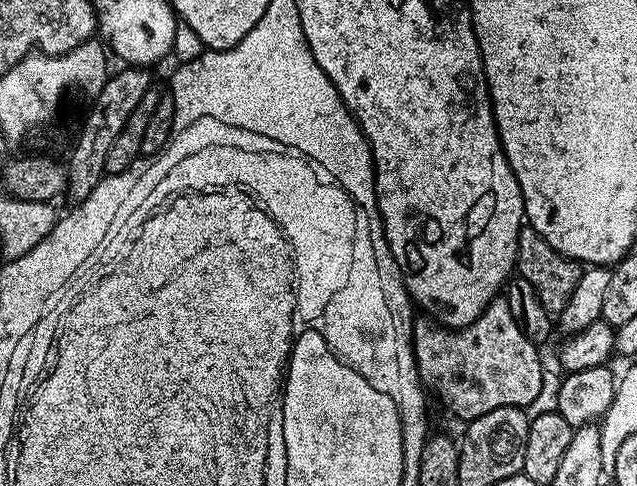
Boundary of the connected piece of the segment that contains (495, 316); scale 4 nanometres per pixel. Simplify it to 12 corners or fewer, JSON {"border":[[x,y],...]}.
{"border":[[508,296],[413,325],[417,378],[461,423],[525,409],[545,373]]}

